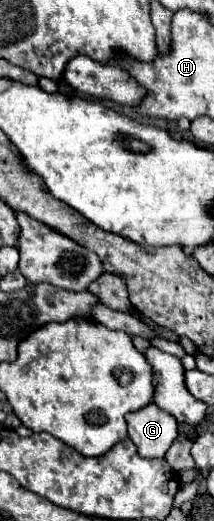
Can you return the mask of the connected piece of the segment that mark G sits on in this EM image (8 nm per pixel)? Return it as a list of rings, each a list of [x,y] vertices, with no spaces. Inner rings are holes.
[[[150,402],[144,408],[140,408],[138,412],[126,414],[126,422],[128,422],[128,436],[136,444],[138,454],[144,456],[144,458],[162,458],[162,456],[166,456],[168,448],[172,446],[172,442],[178,436],[178,422],[176,422],[176,418],[172,418],[172,414],[160,410],[154,402]]]

